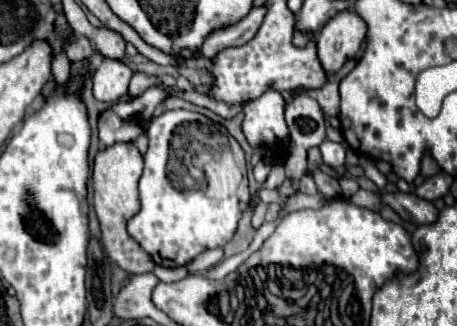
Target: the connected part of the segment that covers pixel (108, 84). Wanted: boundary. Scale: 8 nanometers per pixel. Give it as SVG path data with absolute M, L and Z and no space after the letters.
M104 58L92 76L94 98L108 104L118 102L128 94L130 78L132 78L132 70L124 62Z

